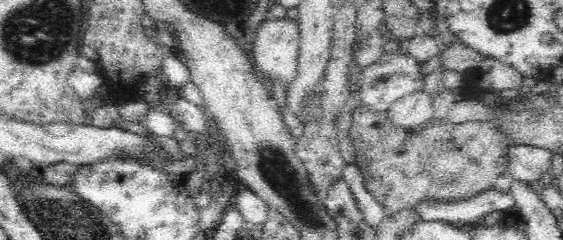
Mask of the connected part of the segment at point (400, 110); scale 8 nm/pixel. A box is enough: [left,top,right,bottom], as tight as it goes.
[385,90,434,128]

